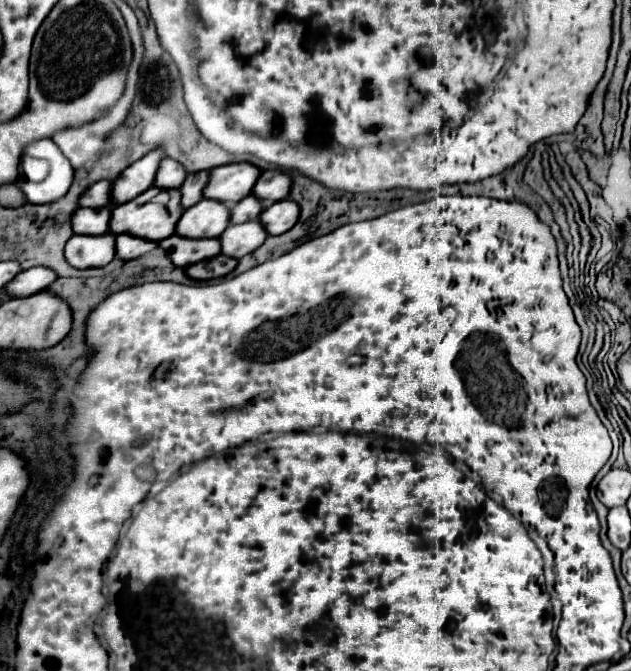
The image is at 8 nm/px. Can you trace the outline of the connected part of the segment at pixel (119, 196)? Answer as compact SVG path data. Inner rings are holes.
M161 147L149 151L145 157L141 157L139 161L135 161L133 165L129 165L115 181L113 181L113 203L119 205L123 201L131 201L135 199L135 195L147 191L149 187L153 187L155 181L155 173L159 169L159 161L165 159L165 151Z

